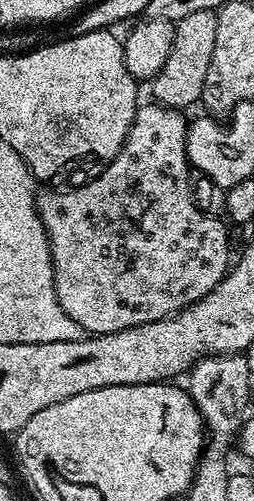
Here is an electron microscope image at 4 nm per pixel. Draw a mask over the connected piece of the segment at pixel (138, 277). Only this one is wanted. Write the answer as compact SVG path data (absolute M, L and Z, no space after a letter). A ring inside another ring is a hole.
M139 105L128 130L126 143L122 145L120 152L111 162L105 163L101 167L102 171L91 182L86 182L83 186L76 187L75 190L66 190L63 194L50 194L46 199L38 202L38 212L42 216L42 223L50 241L50 255L54 265L54 287L58 293L58 303L61 304L68 316L72 316L72 320L76 320L78 327L90 336L120 332L124 328L148 324L161 318L170 318L179 310L185 310L187 306L216 289L232 265L230 238L226 235L225 228L222 227L223 219L213 218L200 212L200 208L196 208L190 195L192 167L186 155L188 118L185 117L187 115L183 111L173 110L171 106L149 105Z

